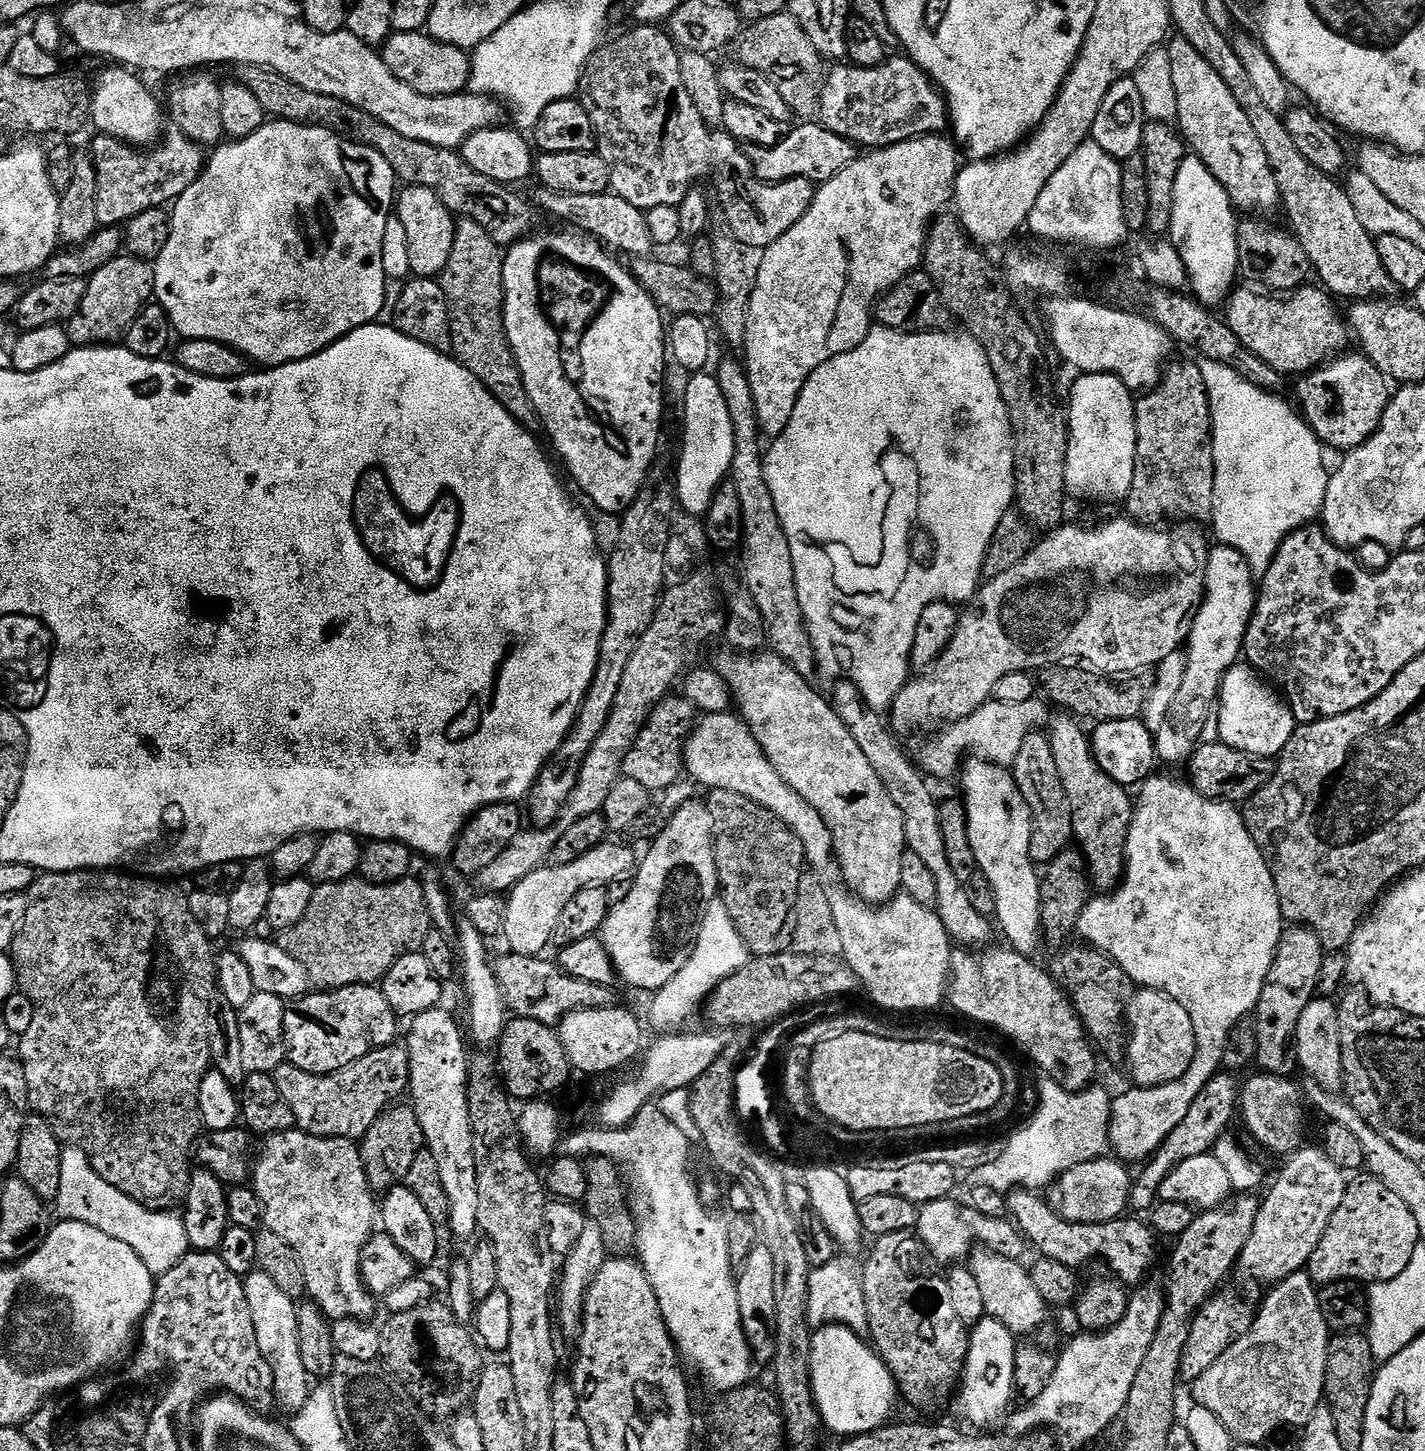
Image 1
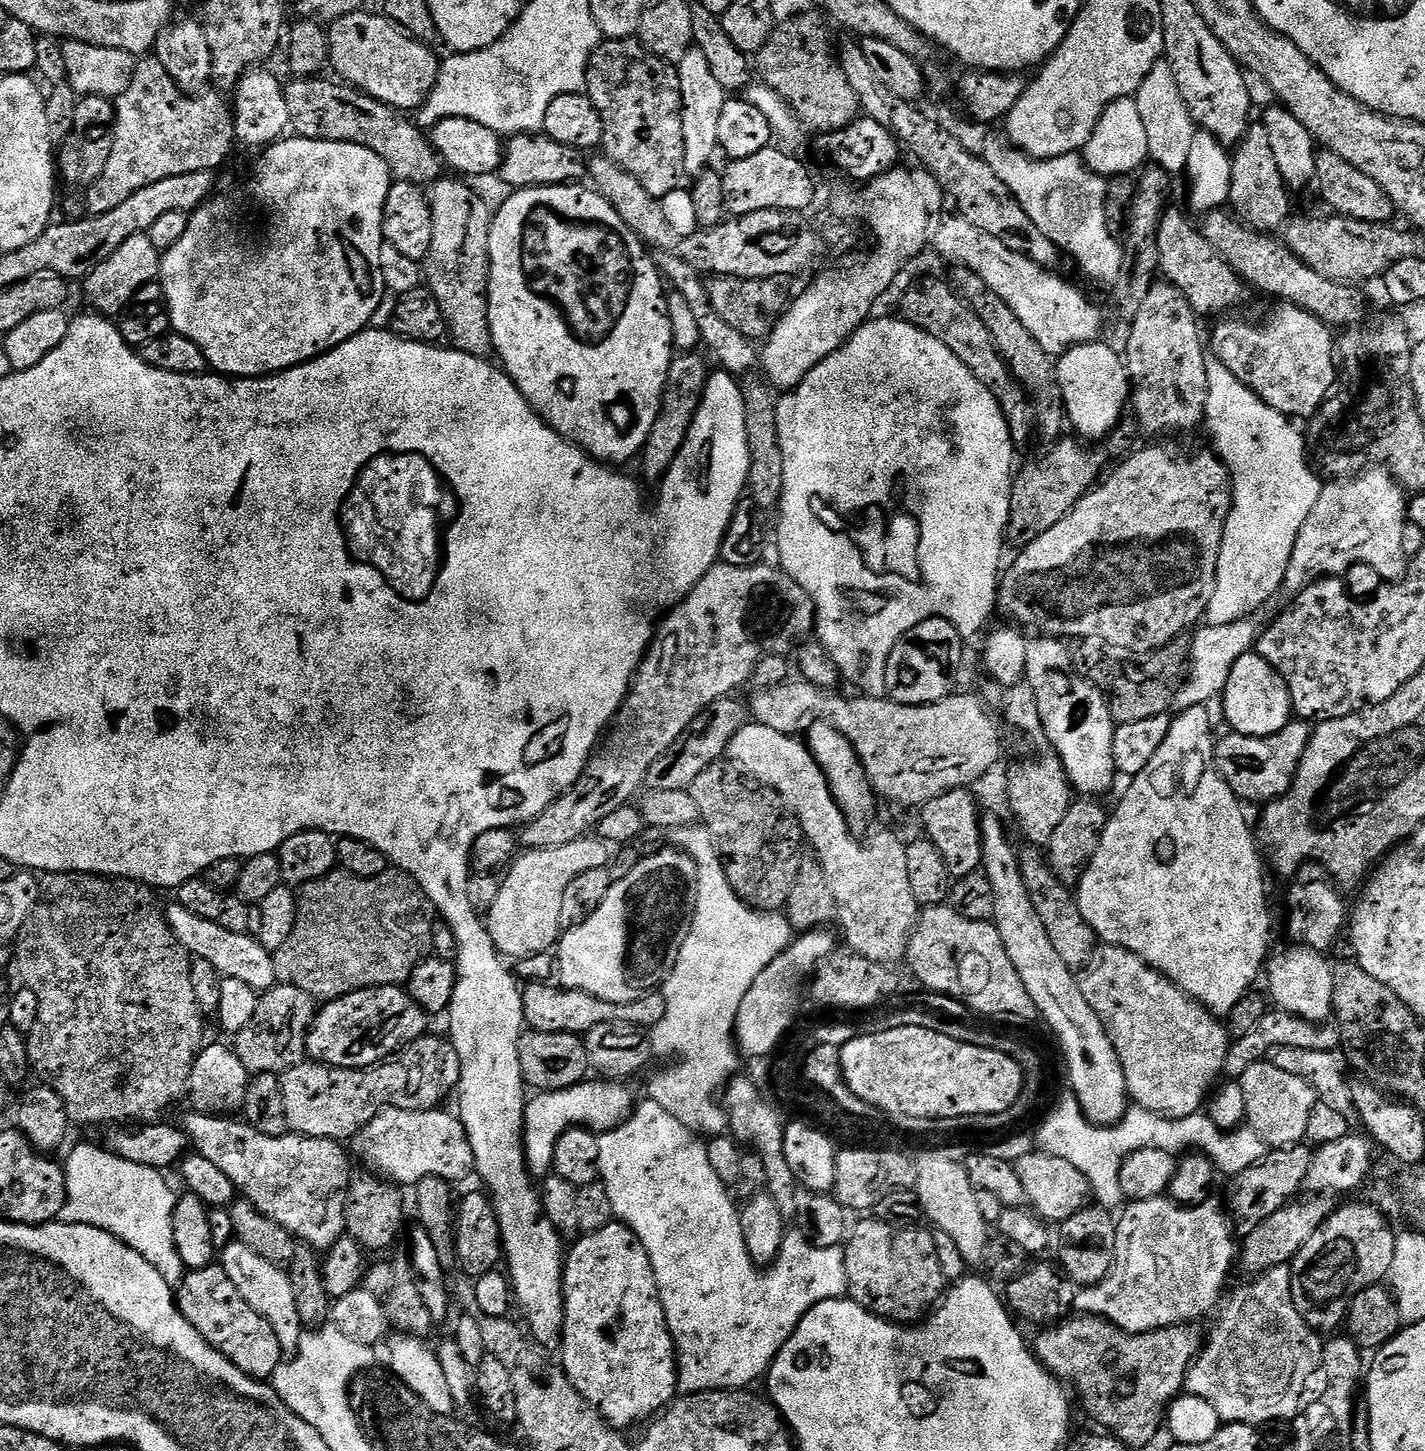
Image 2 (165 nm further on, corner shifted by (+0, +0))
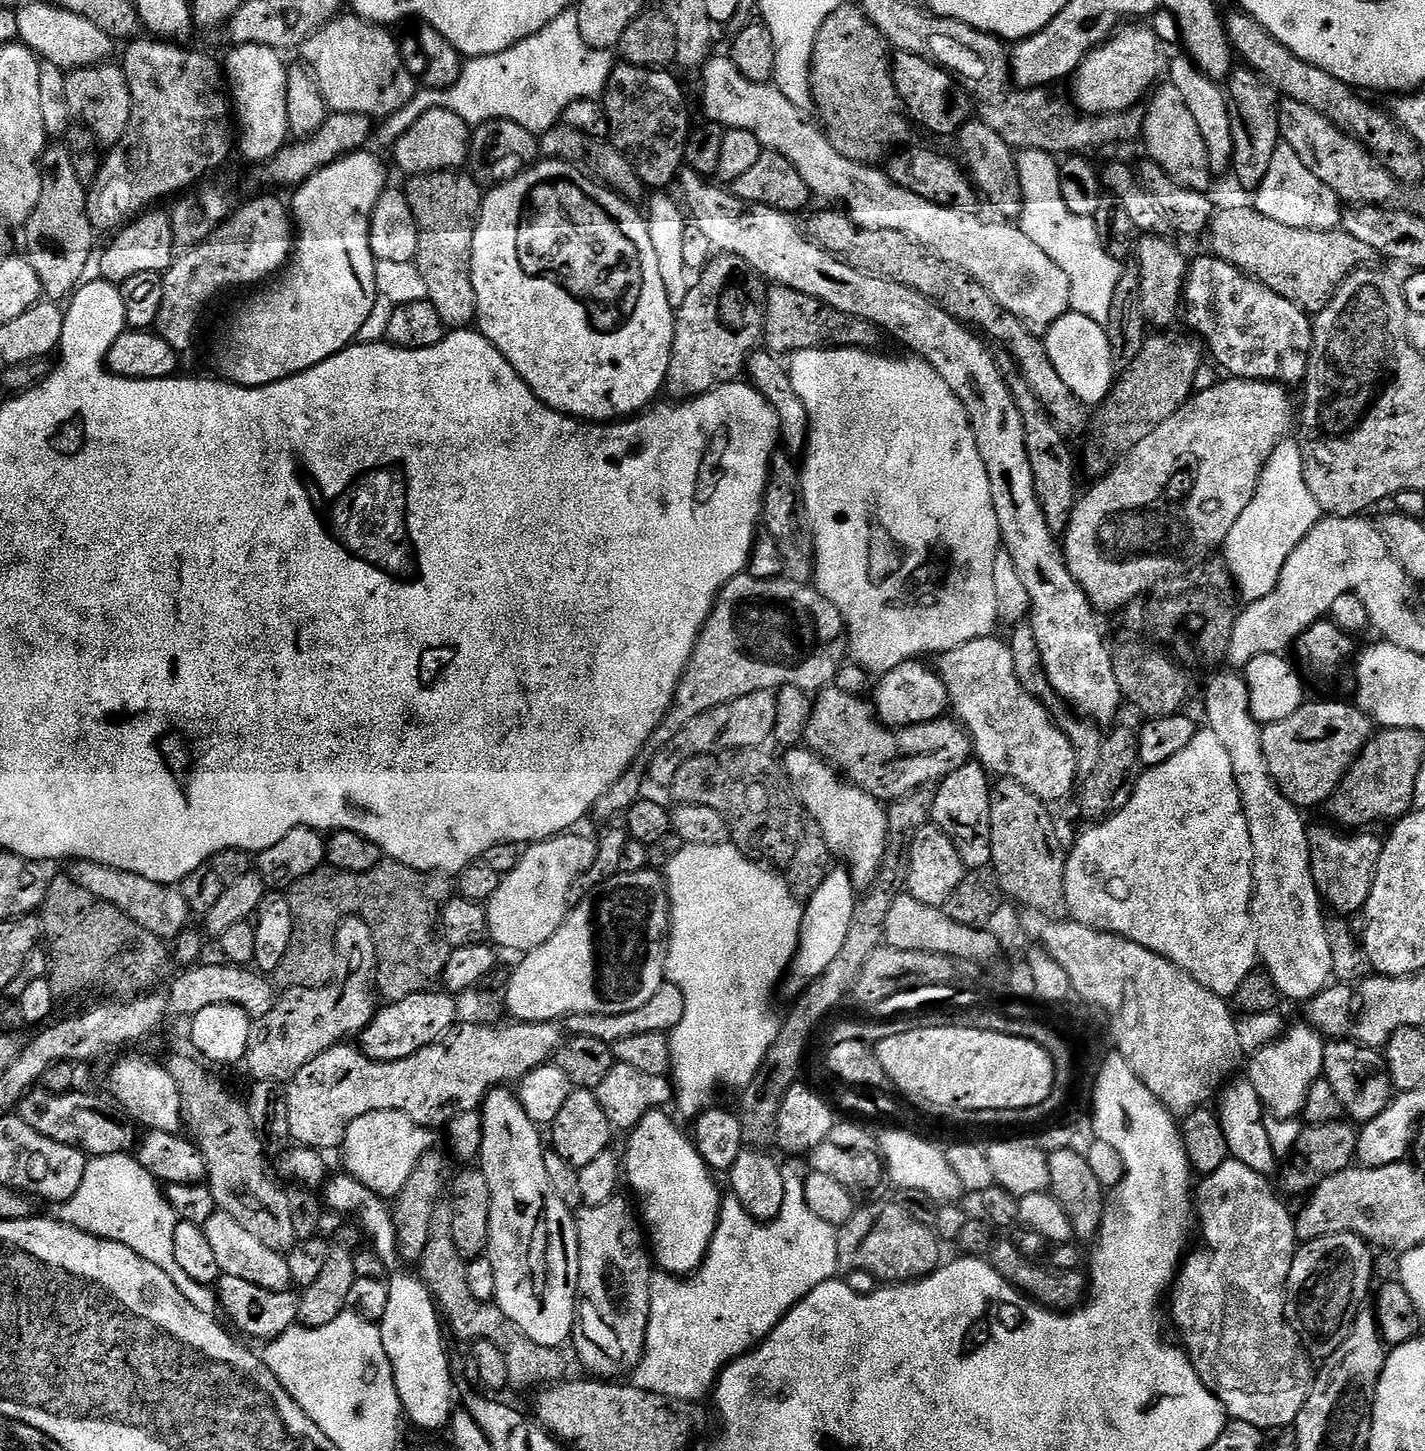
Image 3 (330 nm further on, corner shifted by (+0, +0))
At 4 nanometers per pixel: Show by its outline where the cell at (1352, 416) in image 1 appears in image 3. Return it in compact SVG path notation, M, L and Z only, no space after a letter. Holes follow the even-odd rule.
M1205 254L1189 263L1182 316L1188 319L1191 331L1202 341L1207 355L1209 352L1228 371L1225 373L1229 377L1293 386L1299 385L1308 373L1308 355L1312 349L1309 313L1217 256Z

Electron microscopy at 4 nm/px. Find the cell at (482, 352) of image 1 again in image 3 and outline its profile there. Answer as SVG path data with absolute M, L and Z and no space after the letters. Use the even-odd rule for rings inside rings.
M464 170L427 172L411 177L407 183L404 197L410 202L410 210L414 210L418 222L418 254L414 263L426 281L427 300L438 310L445 329L467 329L476 319L472 247L485 193L476 179Z

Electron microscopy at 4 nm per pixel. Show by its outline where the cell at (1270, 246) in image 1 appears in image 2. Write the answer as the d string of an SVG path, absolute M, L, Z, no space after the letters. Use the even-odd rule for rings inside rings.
M1253 123L1232 156L1232 177L1228 195L1231 211L1249 228L1265 234L1276 234L1290 219L1288 211L1292 204L1288 201L1288 195L1290 189L1278 170L1274 149L1270 147L1270 137L1266 134L1263 123Z

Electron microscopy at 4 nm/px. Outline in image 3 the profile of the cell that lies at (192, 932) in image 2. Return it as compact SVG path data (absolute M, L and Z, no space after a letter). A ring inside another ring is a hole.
M74 860L67 867L67 879L82 886L82 890L90 890L94 898L110 902L110 906L118 906L122 914L134 918L138 926L150 930L150 934L160 937L165 942L175 941L176 936L189 927L190 913L186 906L186 898L182 898L179 887L150 882L150 878L126 870L103 868L93 860Z

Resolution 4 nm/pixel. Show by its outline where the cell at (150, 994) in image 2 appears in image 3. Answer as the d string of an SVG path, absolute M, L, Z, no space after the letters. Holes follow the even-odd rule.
M67 878L53 879L50 890L46 894L44 904L38 909L38 915L42 925L42 936L45 941L49 940L46 946L46 953L50 961L50 979L54 994L61 1000L68 1000L71 996L76 996L79 992L112 992L108 994L128 994L131 988L136 988L139 984L148 984L144 986L156 986L160 979L168 972L168 967L173 967L174 960L170 955L170 948L160 937L150 934L150 930L146 930L142 926L138 926L138 922L134 922L134 918L130 918L126 914L122 914L122 910L118 910L118 906L110 906L110 902L102 902L98 898L94 898L94 894L90 894L90 890L82 890L82 886L78 886L73 880Z

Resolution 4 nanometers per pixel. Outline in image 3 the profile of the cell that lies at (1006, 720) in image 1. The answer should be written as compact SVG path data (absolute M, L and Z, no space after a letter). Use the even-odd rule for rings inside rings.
M829 686L815 697L812 713L804 731L803 743L817 756L827 760L829 765L839 769L857 788L871 794L875 800L901 800L903 796L927 789L944 780L950 774L954 774L954 770L973 759L974 749L971 740L968 739L968 733L955 719L941 718L925 724L911 724L908 728L889 728L880 723L869 701L867 704L866 701L859 700L858 697L836 687Z

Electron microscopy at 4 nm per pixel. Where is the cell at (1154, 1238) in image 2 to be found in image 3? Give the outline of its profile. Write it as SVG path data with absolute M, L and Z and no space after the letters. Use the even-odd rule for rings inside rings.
M1229 1159L1222 1166L1218 1166L1218 1170L1214 1170L1214 1174L1203 1177L1195 1185L1194 1188L1194 1212L1198 1217L1198 1232L1200 1228L1200 1245L1196 1249L1189 1251L1183 1257L1182 1263L1178 1269L1178 1275L1170 1289L1170 1304L1172 1300L1172 1324L1180 1331L1179 1343L1188 1346L1192 1340L1192 1348L1190 1347L1190 1355L1192 1365L1198 1374L1201 1382L1209 1388L1218 1398L1218 1402L1224 1407L1225 1413L1232 1420L1241 1420L1250 1426L1261 1430L1269 1430L1268 1428L1284 1428L1295 1425L1298 1414L1302 1410L1302 1406L1306 1402L1306 1398L1312 1389L1314 1379L1314 1361L1308 1355L1308 1349L1300 1340L1300 1335L1290 1326L1290 1322L1286 1318L1286 1298L1288 1292L1288 1279L1290 1278L1290 1266L1296 1257L1296 1249L1298 1241L1296 1239L1296 1222L1293 1213L1288 1213L1288 1208L1282 1201L1276 1197L1277 1189L1271 1188L1269 1177L1258 1174L1254 1170L1250 1170L1250 1166L1246 1166L1242 1162Z

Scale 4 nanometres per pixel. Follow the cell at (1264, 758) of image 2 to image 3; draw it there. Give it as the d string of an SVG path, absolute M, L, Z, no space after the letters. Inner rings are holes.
M1324 700L1321 704L1304 702L1296 713L1261 727L1262 754L1280 793L1296 808L1309 810L1327 805L1336 793L1350 766L1374 735L1372 717L1355 703Z

